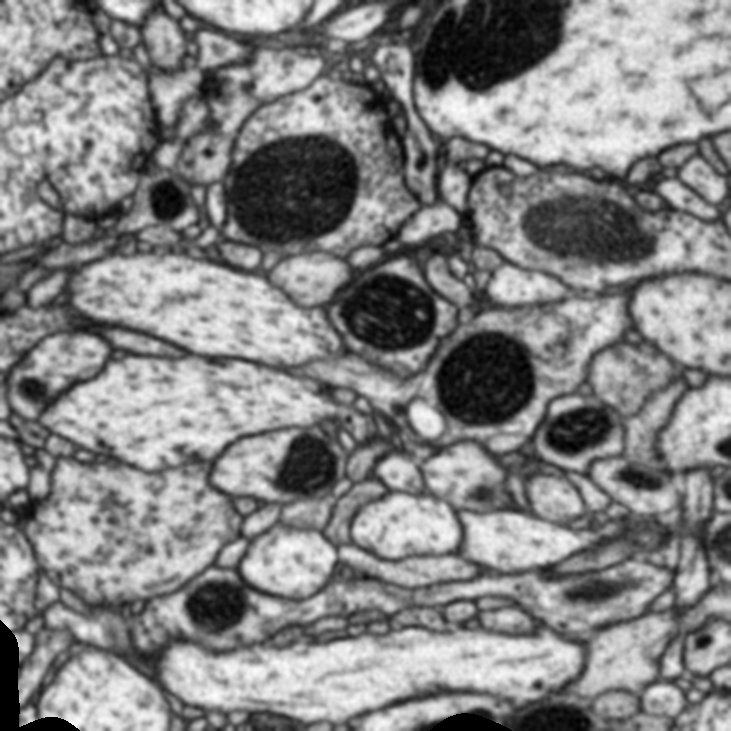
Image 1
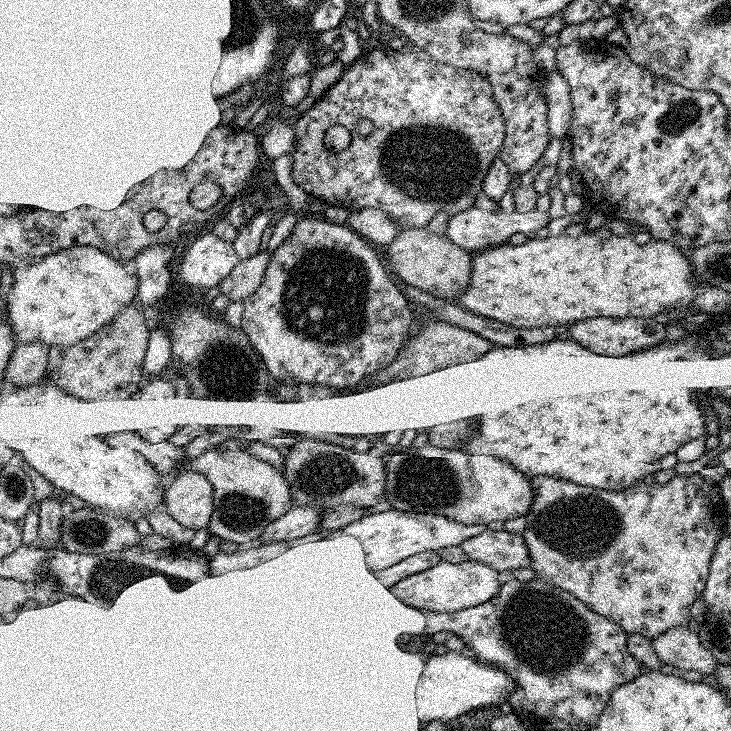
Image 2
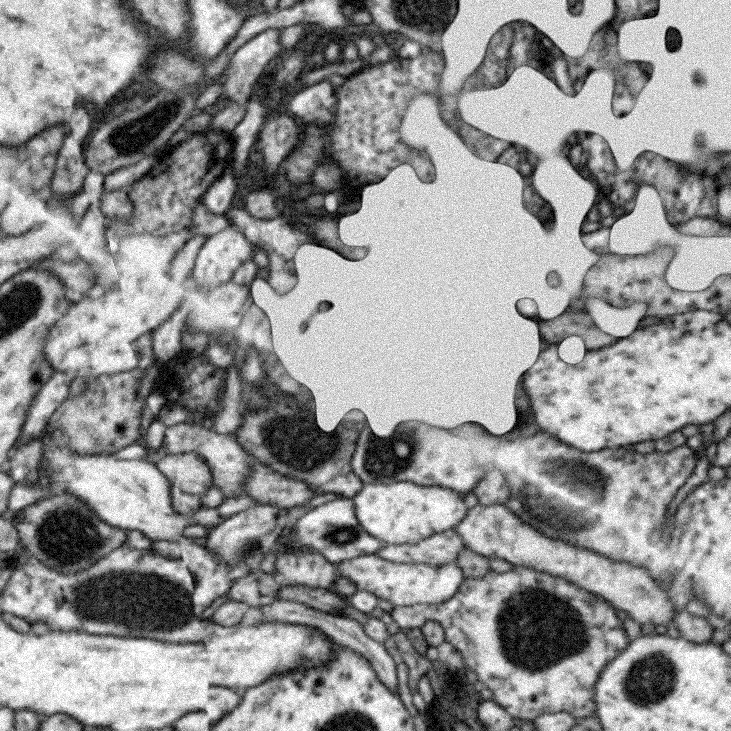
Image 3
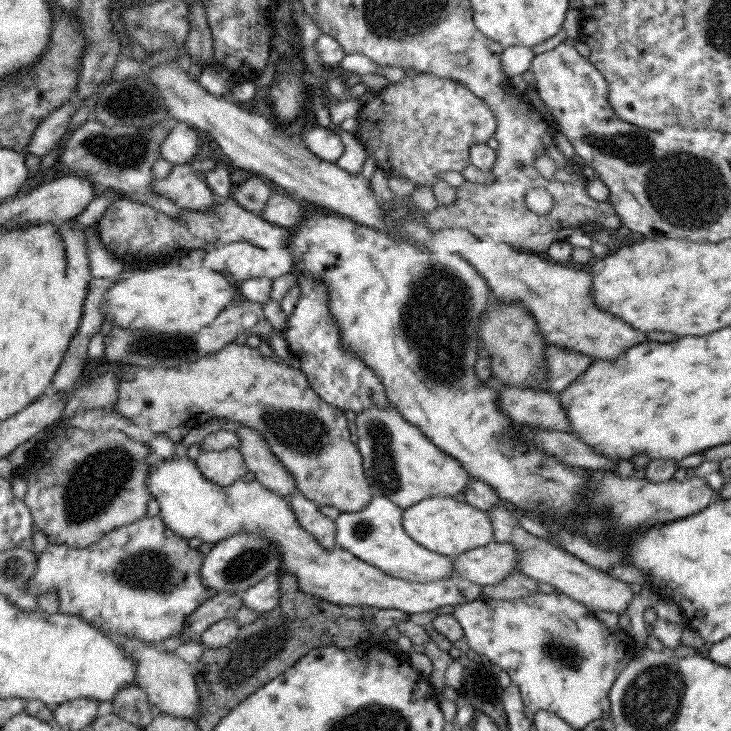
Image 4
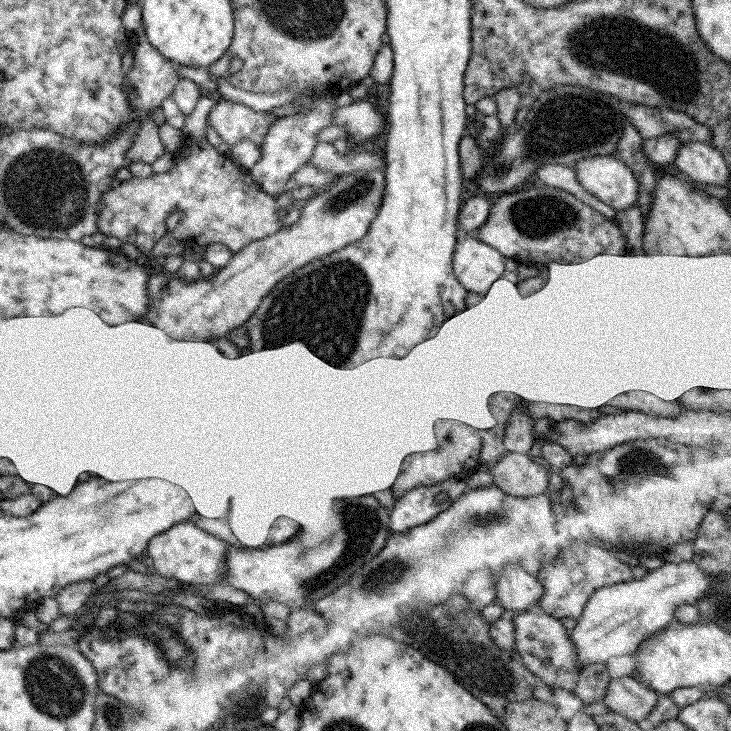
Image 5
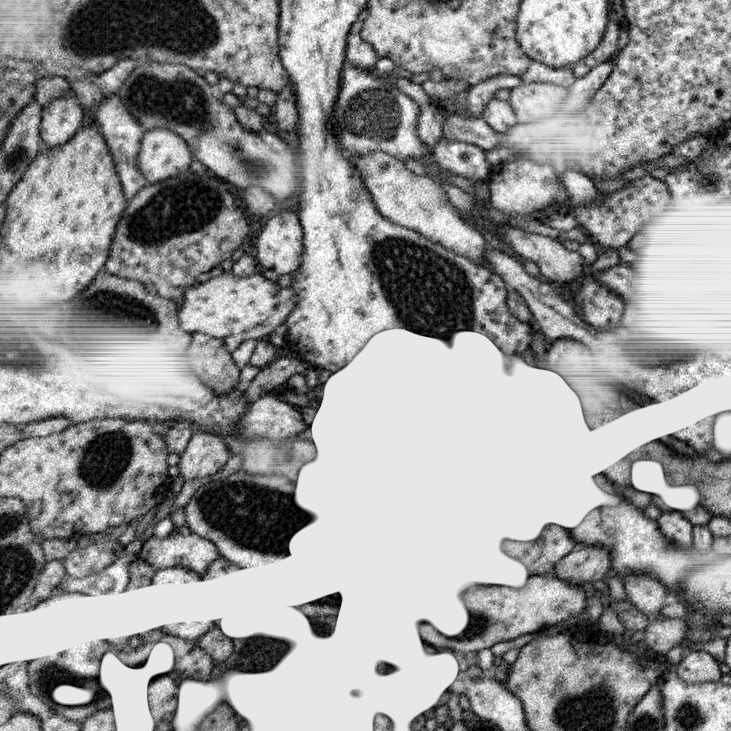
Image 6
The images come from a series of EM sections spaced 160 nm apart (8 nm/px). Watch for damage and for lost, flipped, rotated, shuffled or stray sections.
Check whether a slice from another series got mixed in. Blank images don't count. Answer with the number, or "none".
none

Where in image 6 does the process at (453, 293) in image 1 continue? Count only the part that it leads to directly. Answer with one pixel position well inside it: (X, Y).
(116, 322)

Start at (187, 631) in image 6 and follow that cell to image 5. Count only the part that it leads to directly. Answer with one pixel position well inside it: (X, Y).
(515, 592)

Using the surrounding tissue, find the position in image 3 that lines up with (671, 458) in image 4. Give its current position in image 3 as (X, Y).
(658, 441)

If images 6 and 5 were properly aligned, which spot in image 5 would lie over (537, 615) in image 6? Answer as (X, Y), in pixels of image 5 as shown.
(198, 582)

